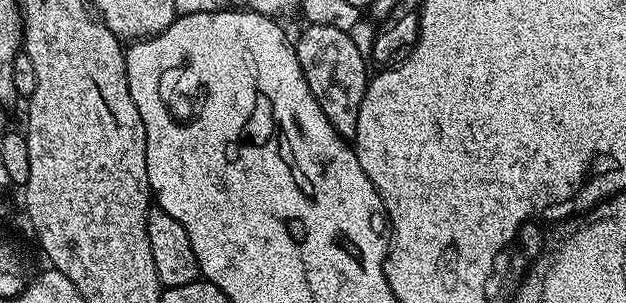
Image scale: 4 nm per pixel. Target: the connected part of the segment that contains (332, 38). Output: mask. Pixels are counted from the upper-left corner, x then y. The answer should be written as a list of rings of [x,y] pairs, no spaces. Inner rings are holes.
[[[310,23],[305,28],[299,40],[294,41],[297,62],[301,66],[305,82],[336,135],[344,141],[354,141],[357,114],[361,110],[361,102],[369,83],[368,61],[365,56],[363,61],[363,56],[355,45],[355,36],[351,32]]]

